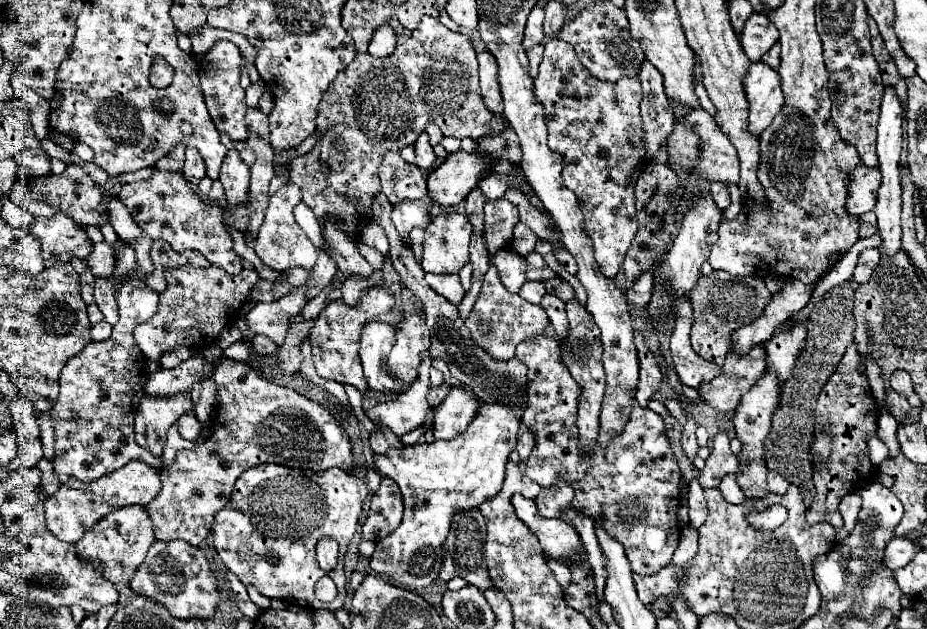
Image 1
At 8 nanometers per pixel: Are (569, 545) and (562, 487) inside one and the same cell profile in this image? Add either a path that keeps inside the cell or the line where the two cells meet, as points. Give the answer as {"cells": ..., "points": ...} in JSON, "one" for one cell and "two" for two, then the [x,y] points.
{"cells":"two","points":[[534,498],[538,511],[544,517],[562,518]]}

